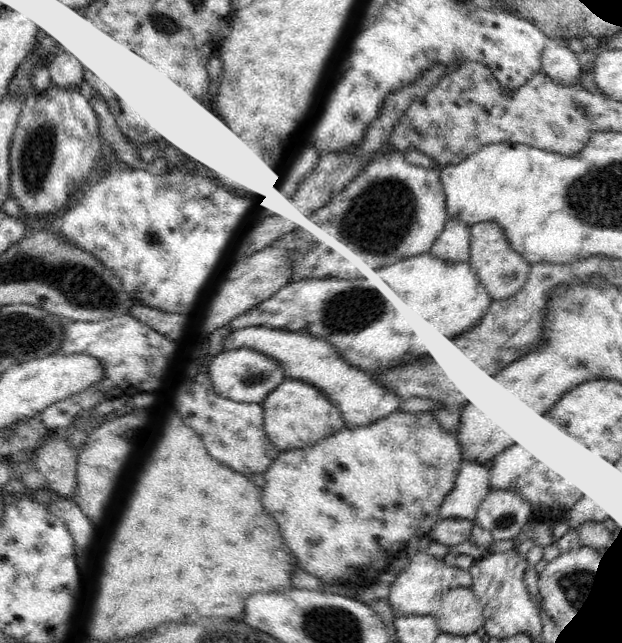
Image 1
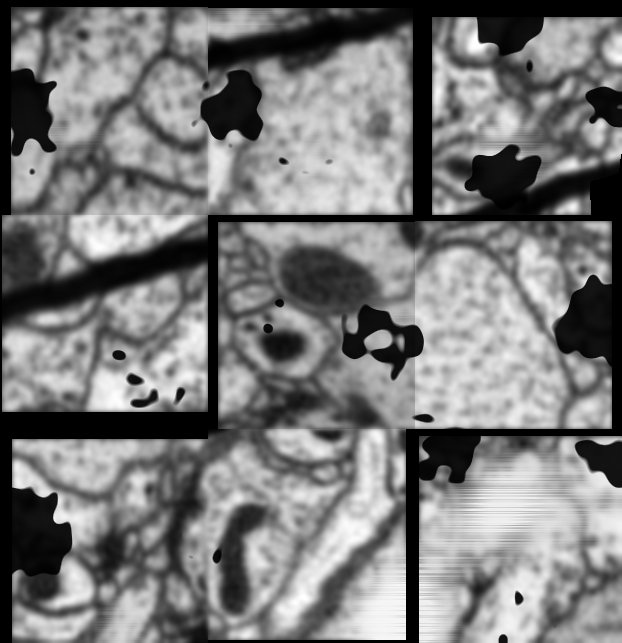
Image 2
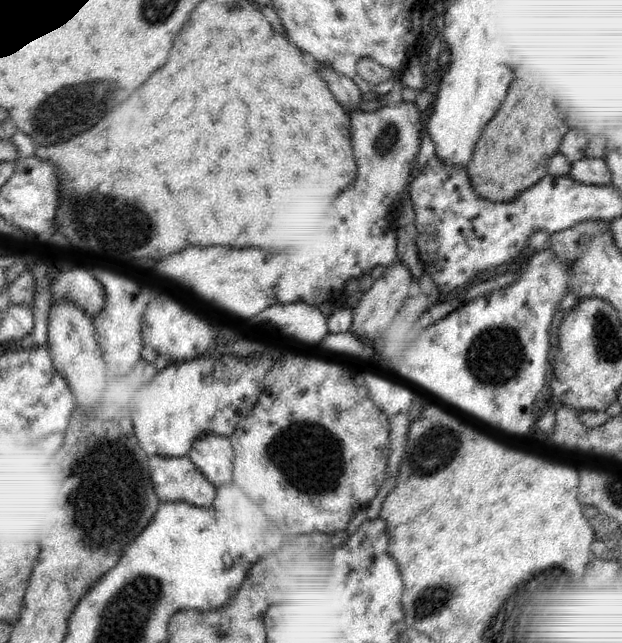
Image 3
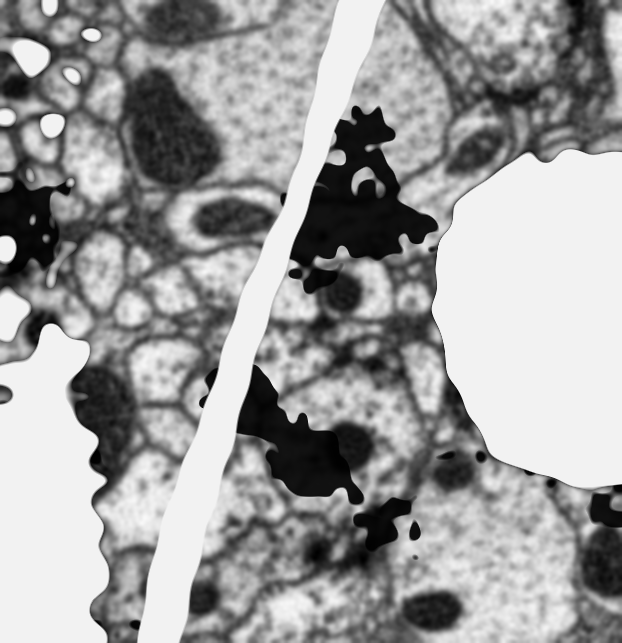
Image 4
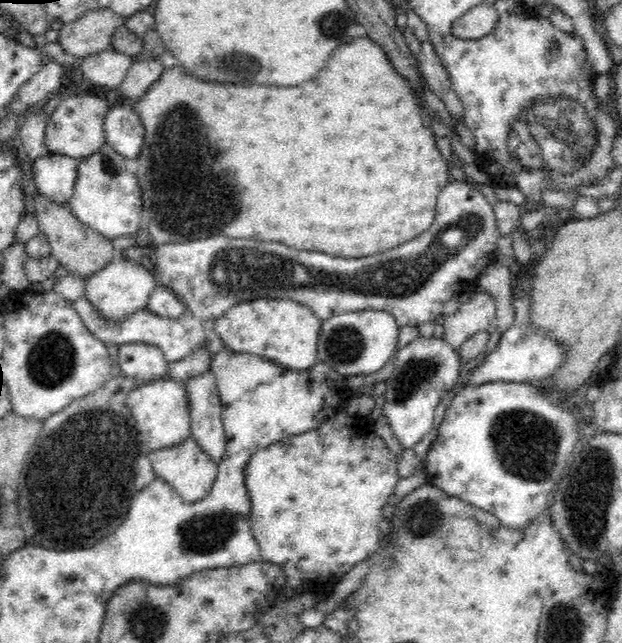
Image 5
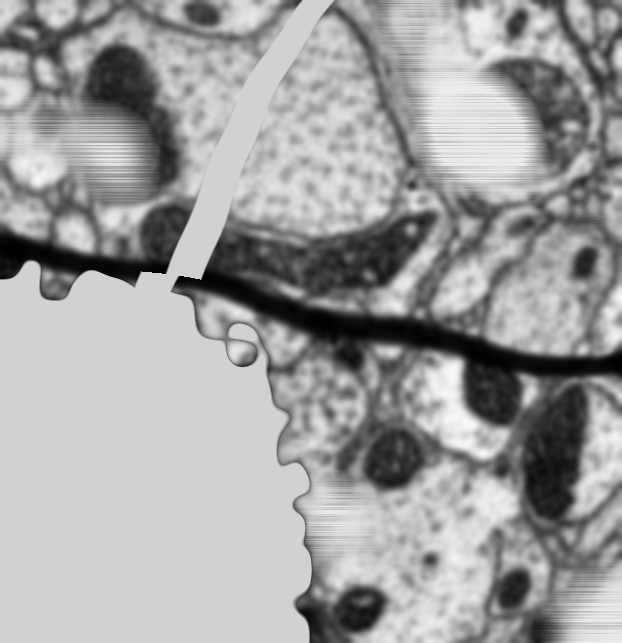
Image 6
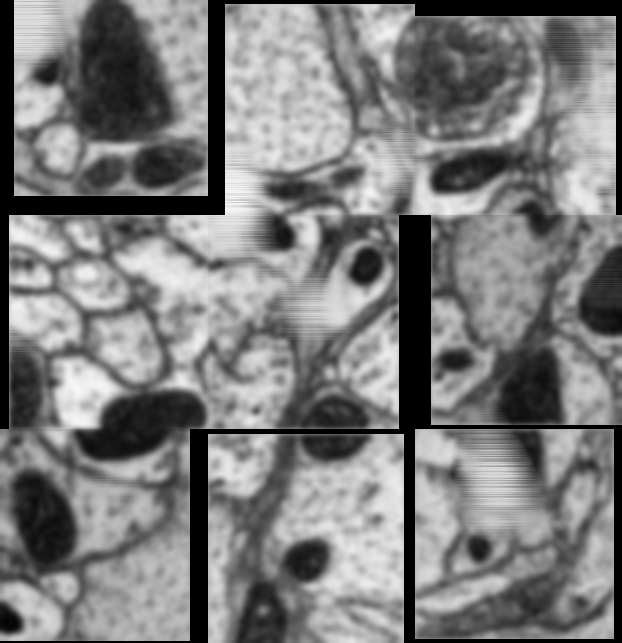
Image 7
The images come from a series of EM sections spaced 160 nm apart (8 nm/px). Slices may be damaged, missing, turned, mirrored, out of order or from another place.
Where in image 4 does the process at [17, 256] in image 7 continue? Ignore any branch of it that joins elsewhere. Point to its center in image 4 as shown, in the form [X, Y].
[133, 309]

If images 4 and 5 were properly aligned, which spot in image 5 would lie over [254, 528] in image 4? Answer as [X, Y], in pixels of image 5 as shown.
[217, 572]

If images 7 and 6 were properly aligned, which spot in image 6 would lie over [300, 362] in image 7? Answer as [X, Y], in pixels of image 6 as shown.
[358, 377]

